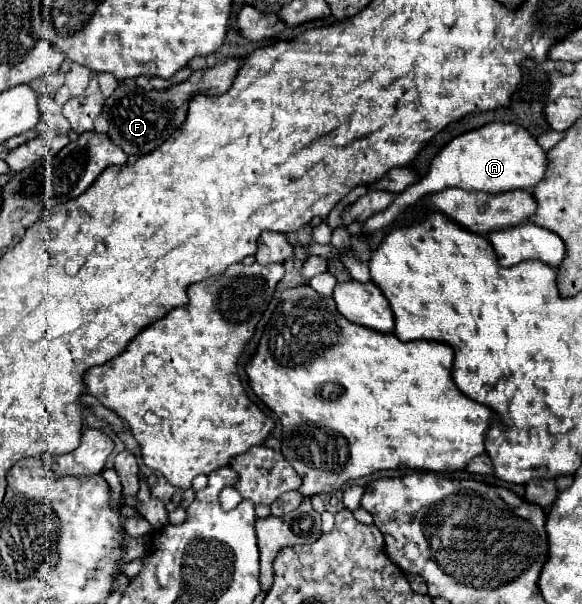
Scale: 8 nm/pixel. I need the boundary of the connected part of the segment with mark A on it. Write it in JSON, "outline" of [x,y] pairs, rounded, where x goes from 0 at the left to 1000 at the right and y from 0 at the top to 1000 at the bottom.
{"outline":[[[863,202],[835,205],[766,238],[759,252],[742,265],[739,285],[722,301],[708,305],[691,321],[684,321],[660,351],[649,351],[646,358],[632,361],[622,371],[622,387],[639,391],[643,384],[670,374],[670,368],[680,364],[687,351],[694,351],[694,344],[715,338],[729,325],[759,318],[763,311],[794,311],[801,318],[835,318],[835,321],[859,321],[887,311],[918,315],[921,305],[935,295],[938,281],[942,252],[924,238],[924,232],[914,222],[907,222],[904,212]]]}

